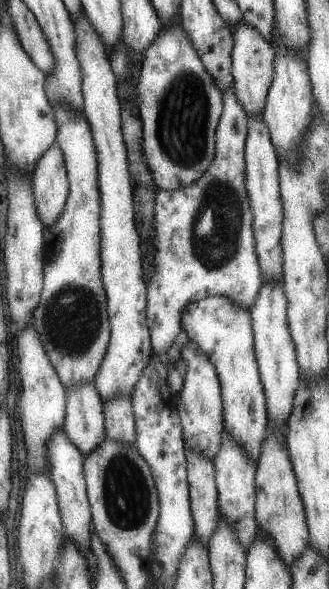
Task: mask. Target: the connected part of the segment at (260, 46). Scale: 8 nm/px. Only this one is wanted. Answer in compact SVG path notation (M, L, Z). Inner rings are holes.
M243 19L231 28L232 50L230 51L231 77L235 97L248 116L262 115L264 101L273 75L274 47L256 29Z

